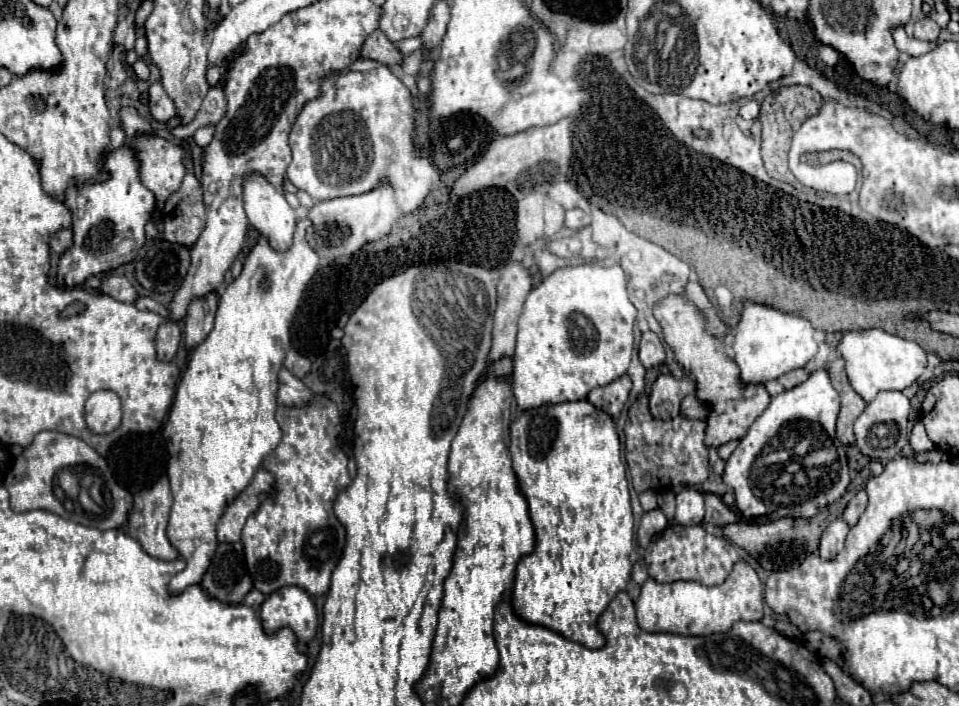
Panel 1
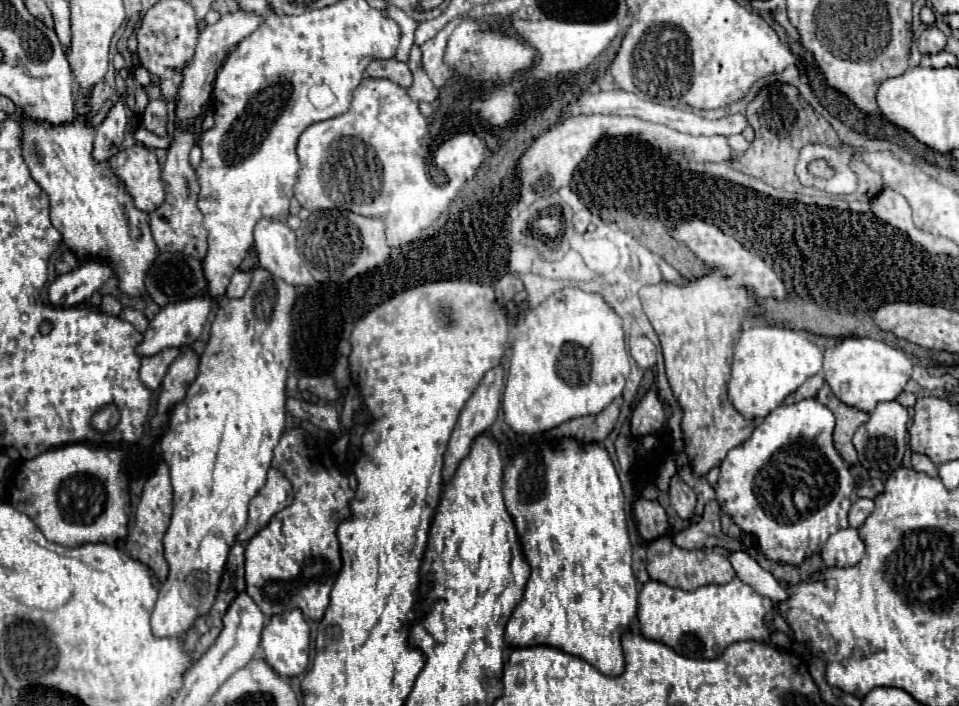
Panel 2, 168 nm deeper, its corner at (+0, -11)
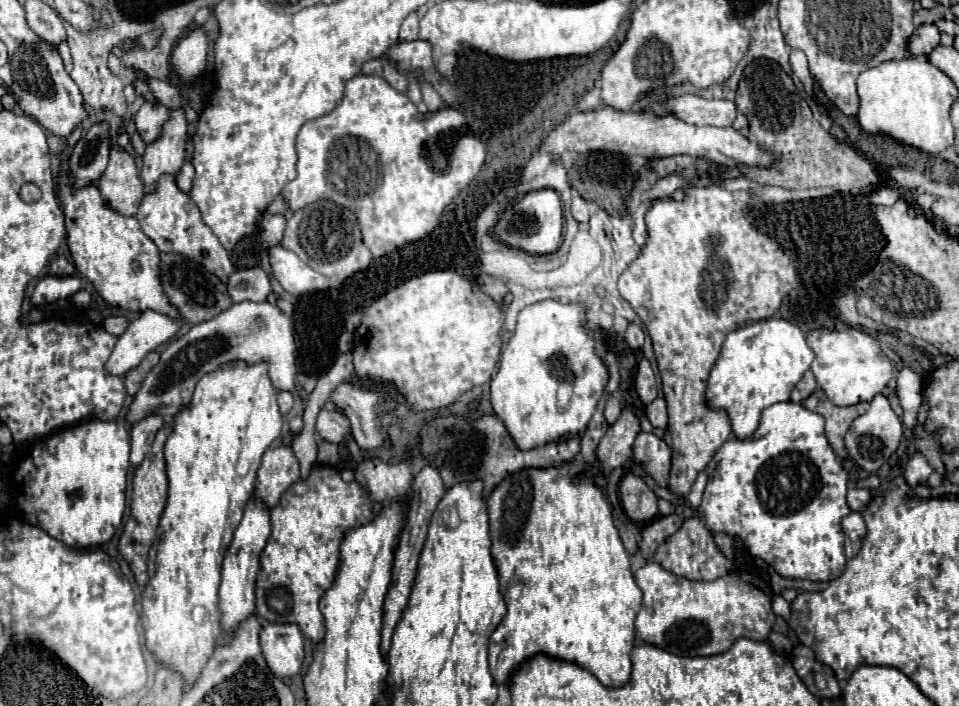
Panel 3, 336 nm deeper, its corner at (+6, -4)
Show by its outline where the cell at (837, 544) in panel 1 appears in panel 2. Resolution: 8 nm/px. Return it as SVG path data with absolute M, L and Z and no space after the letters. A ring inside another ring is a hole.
M858 528L838 530L826 542L822 550L822 560L826 566L852 566L864 556L864 540L860 538Z

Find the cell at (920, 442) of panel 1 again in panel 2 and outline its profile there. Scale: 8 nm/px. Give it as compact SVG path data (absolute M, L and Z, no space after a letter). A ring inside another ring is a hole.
M912 454L912 468L918 472L924 472L924 474L930 474L932 478L938 476L936 464L930 458L926 458L924 454Z

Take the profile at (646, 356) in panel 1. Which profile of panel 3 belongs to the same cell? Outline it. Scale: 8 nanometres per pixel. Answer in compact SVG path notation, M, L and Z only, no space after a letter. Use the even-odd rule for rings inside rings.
M630 323L628 331L626 331L626 343L628 343L634 351L638 351L638 349L644 345L644 331L640 329L640 325Z

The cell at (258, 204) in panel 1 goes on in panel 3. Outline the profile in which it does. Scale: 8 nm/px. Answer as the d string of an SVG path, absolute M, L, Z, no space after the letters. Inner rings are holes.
M274 245L268 249L268 261L276 281L290 295L304 295L328 289L328 279L324 279L324 275L312 271L312 267L302 263L296 253L288 251L282 245Z

